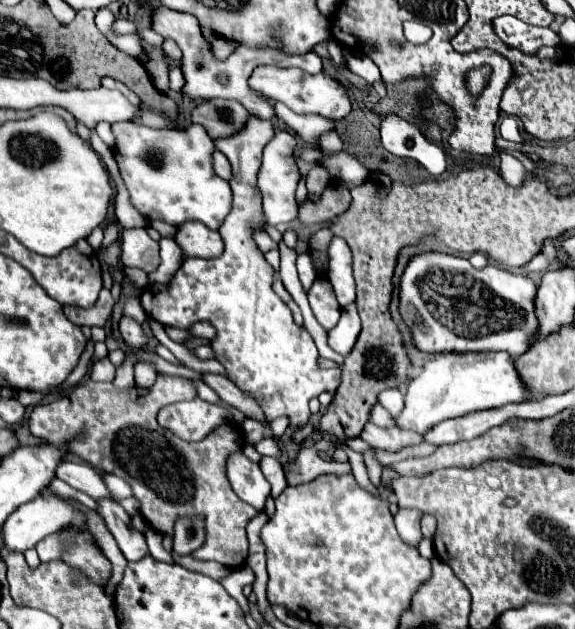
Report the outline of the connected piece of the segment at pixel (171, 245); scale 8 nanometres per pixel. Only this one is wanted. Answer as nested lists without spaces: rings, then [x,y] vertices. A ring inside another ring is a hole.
[[[162,238],[160,240],[160,266],[156,272],[148,274],[148,282],[150,284],[164,284],[168,282],[168,278],[172,278],[172,274],[180,268],[182,262],[182,252],[178,248],[178,244],[172,238]]]

